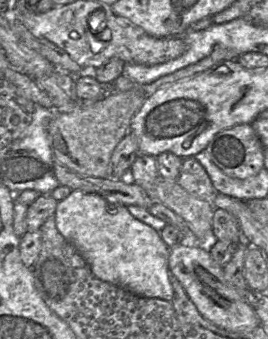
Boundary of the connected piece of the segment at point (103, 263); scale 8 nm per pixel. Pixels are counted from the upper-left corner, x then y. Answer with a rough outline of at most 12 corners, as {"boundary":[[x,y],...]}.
{"boundary":[[73,190],[61,235],[97,278],[172,300],[170,248],[127,206]]}

